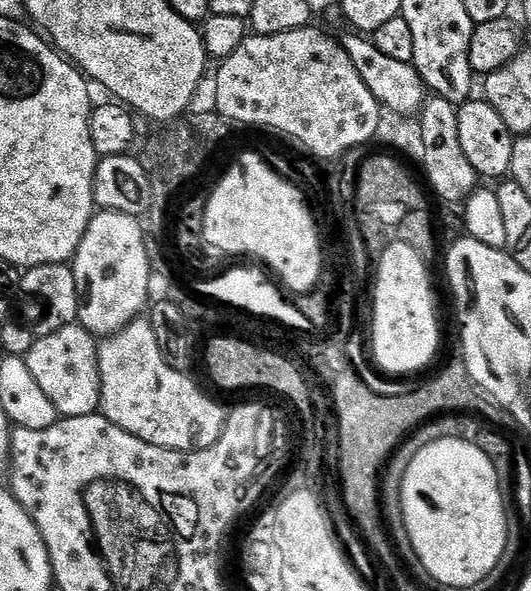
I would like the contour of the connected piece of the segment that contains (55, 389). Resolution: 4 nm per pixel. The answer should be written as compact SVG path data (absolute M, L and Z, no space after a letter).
M75 322L47 336L37 337L33 348L25 355L24 359L30 365L32 374L41 382L48 402L52 402L52 406L56 406L59 417L92 415L99 411L102 403L102 387L98 373L98 346L99 341L93 334Z

